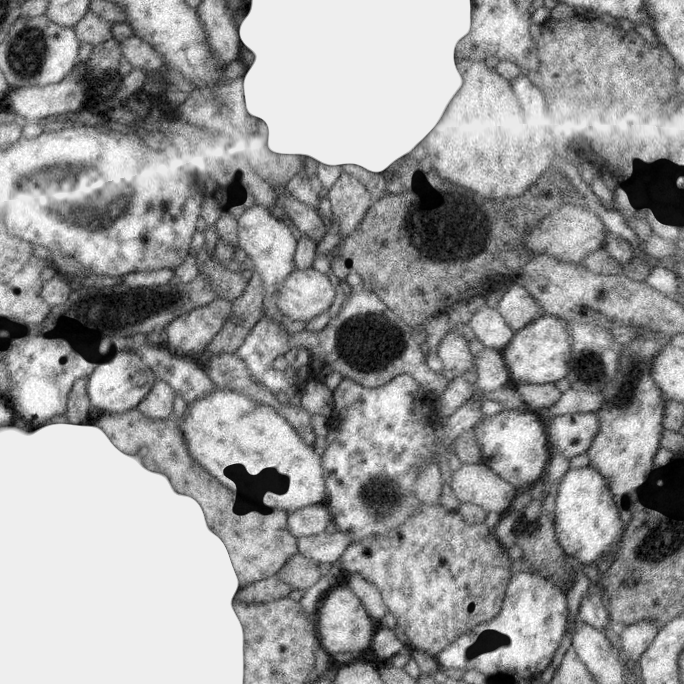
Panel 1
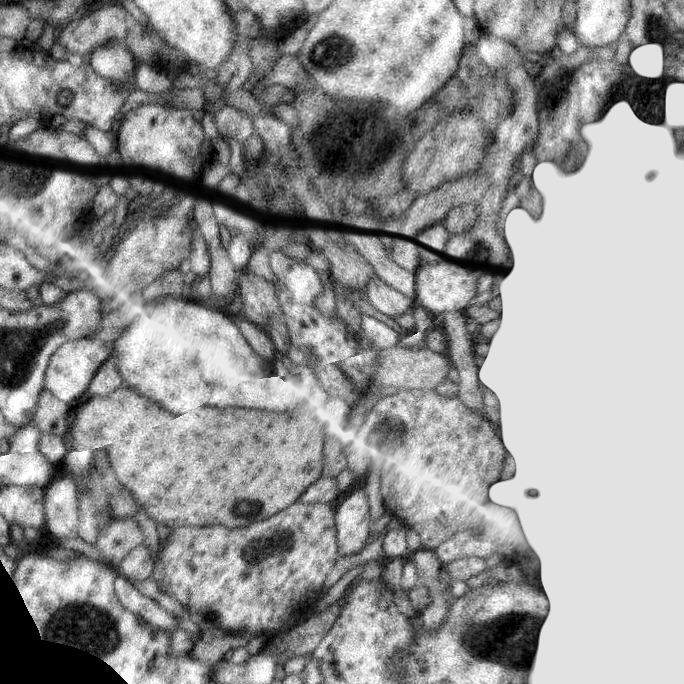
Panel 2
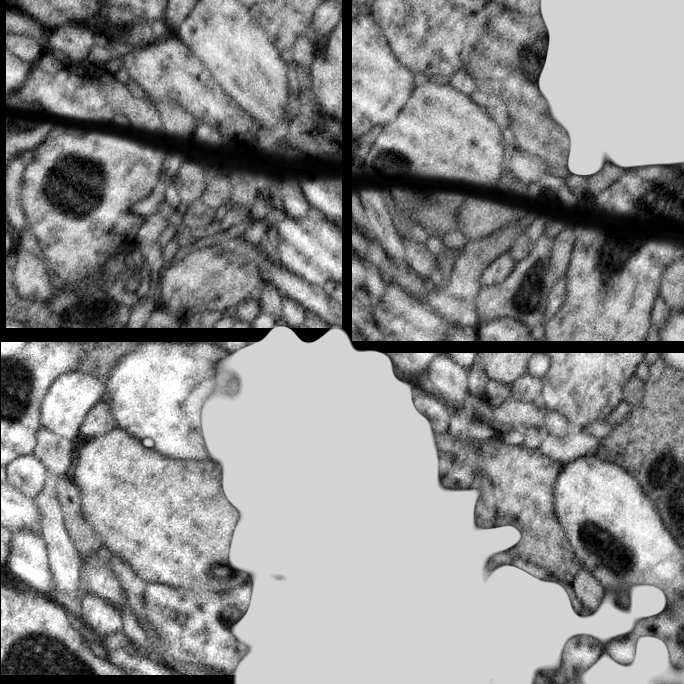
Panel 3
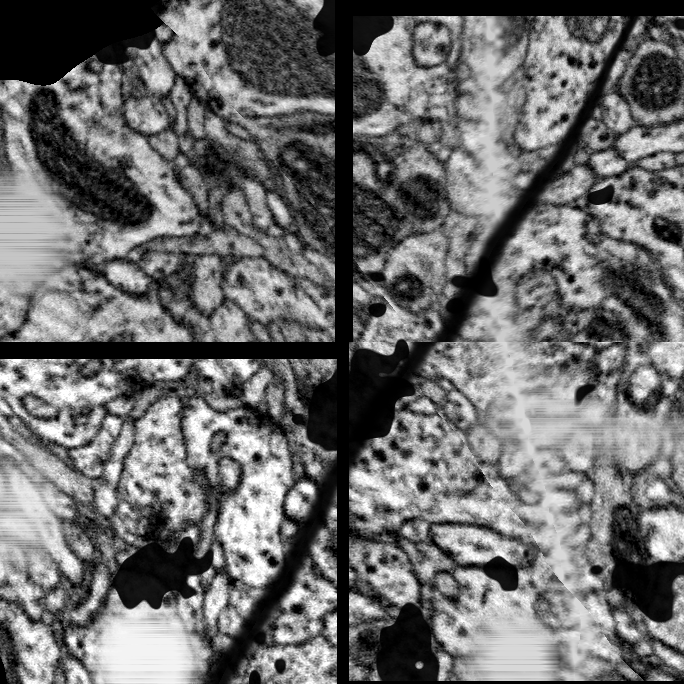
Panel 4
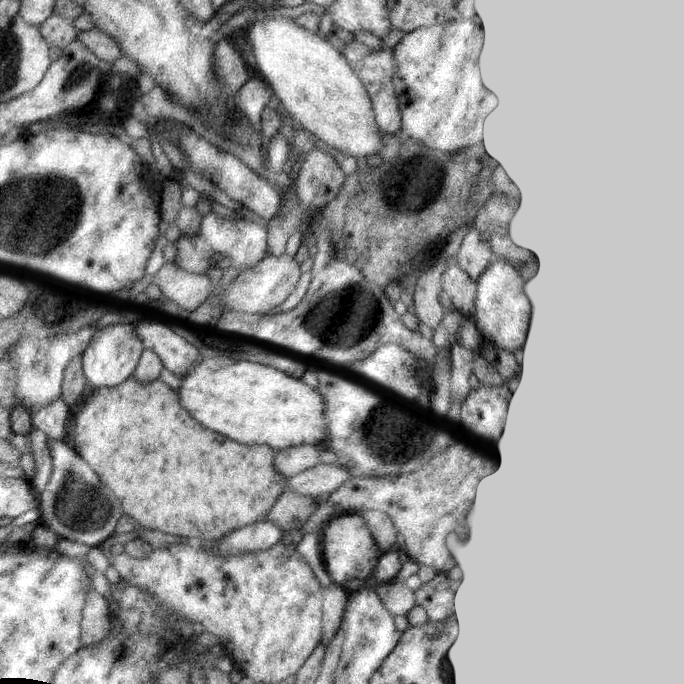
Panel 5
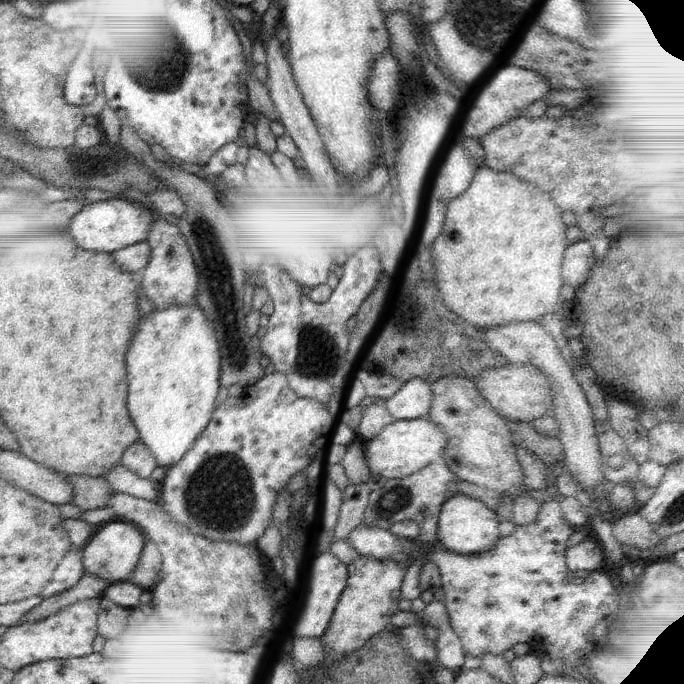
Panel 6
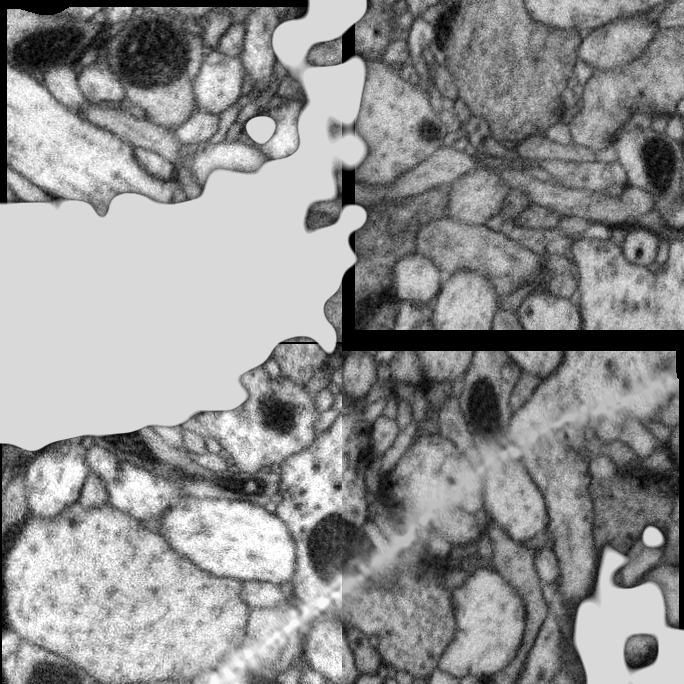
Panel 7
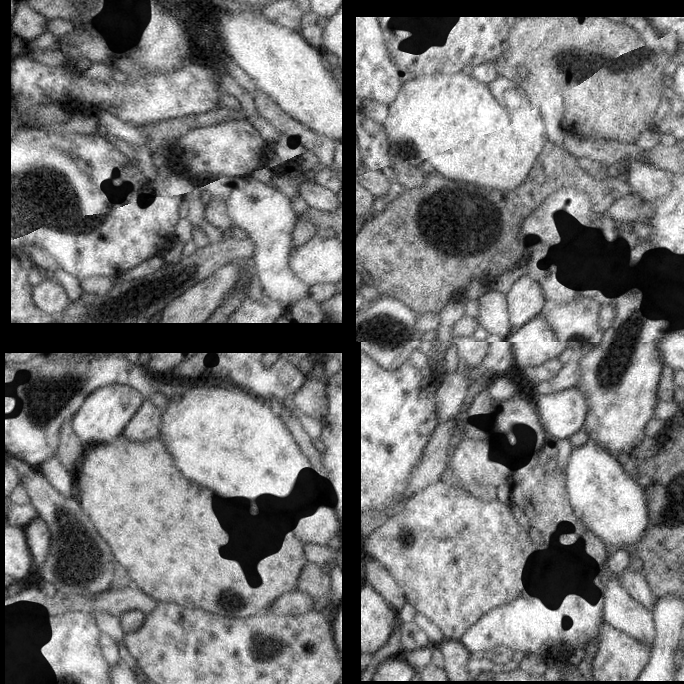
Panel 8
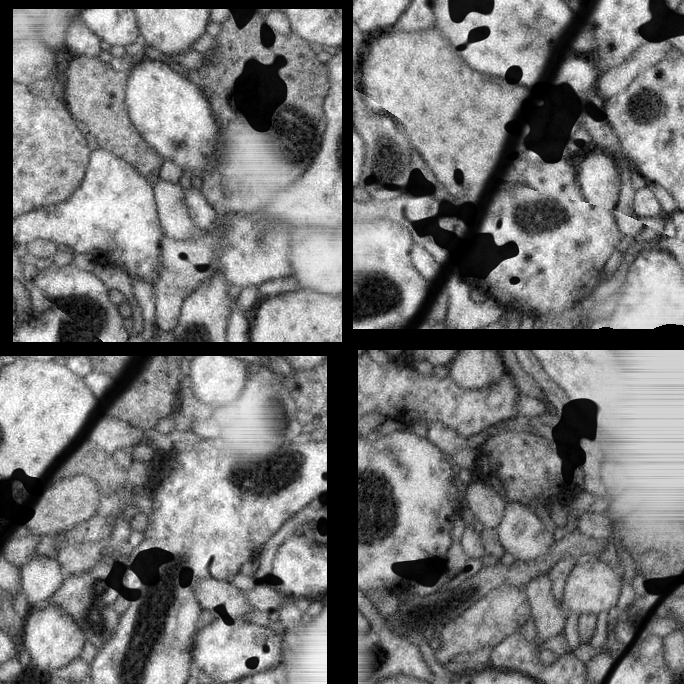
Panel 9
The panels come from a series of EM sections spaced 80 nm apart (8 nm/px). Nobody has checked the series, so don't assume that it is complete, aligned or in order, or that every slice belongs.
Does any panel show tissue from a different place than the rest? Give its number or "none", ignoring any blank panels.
4

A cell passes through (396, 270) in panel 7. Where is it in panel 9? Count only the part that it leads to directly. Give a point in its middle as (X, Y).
(41, 577)

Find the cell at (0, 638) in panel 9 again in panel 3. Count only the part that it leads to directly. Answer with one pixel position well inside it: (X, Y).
(447, 377)

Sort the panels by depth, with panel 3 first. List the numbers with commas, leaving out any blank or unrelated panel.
3, 2, 9, 8, 1, 5, 6, 7

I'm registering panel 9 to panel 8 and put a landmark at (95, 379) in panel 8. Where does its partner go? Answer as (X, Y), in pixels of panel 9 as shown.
(383, 665)

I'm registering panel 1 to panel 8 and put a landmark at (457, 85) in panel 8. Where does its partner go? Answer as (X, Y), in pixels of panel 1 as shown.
(473, 76)

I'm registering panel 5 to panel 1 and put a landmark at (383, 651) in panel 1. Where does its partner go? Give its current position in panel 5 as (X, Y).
(387, 573)

